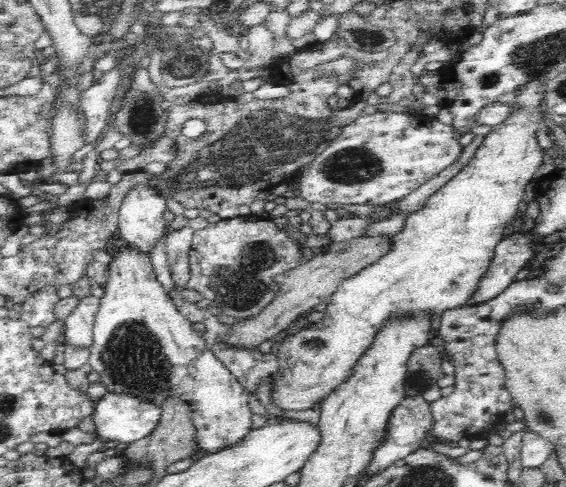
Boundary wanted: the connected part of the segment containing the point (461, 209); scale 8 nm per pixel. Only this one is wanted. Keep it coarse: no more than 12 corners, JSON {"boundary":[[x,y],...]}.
{"boundary":[[520,84],[388,251],[285,337],[272,400],[315,409],[390,316],[461,307],[544,162]]}

